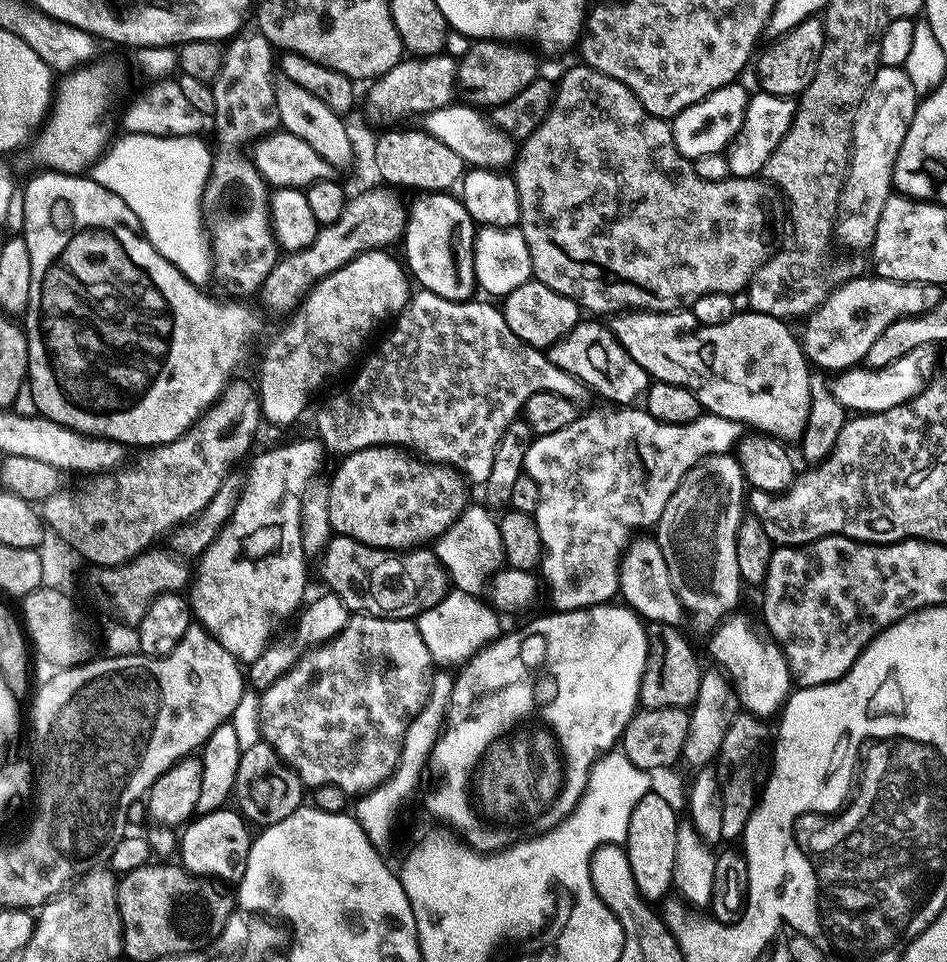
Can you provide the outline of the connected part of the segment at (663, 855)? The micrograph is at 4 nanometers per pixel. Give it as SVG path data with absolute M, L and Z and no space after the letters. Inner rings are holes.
M653 790L648 792L642 802L638 802L638 806L634 806L634 810L630 814L630 826L626 838L622 842L622 847L628 853L628 861L630 862L630 870L634 870L634 882L638 886L641 896L648 902L656 902L660 900L669 891L673 891L674 885L674 846L678 842L678 817L672 809L672 804L664 796L659 796L659 791Z

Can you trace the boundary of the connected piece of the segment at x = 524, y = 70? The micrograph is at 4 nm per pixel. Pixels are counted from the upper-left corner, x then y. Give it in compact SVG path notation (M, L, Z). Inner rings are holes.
M477 40L469 43L468 51L458 60L458 82L469 101L484 110L491 110L502 102L510 102L514 94L522 94L530 82L541 75L540 64L531 47L502 40Z

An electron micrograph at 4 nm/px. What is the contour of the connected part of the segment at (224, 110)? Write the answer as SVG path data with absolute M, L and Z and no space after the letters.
M251 31L237 34L227 41L224 48L224 65L220 67L216 79L211 83L216 140L224 148L236 148L239 144L251 145L261 136L267 136L280 128L276 105L274 56L272 60L274 49L261 32Z

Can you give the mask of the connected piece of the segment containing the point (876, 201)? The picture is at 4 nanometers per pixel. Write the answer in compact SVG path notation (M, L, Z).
M882 66L877 70L874 82L856 112L852 157L848 163L848 177L840 195L839 212L836 215L837 235L848 242L849 249L871 249L878 230L878 218L882 215L882 206L886 206L886 198L894 192L894 164L898 152L902 150L906 130L910 130L917 103L914 85L903 68Z

